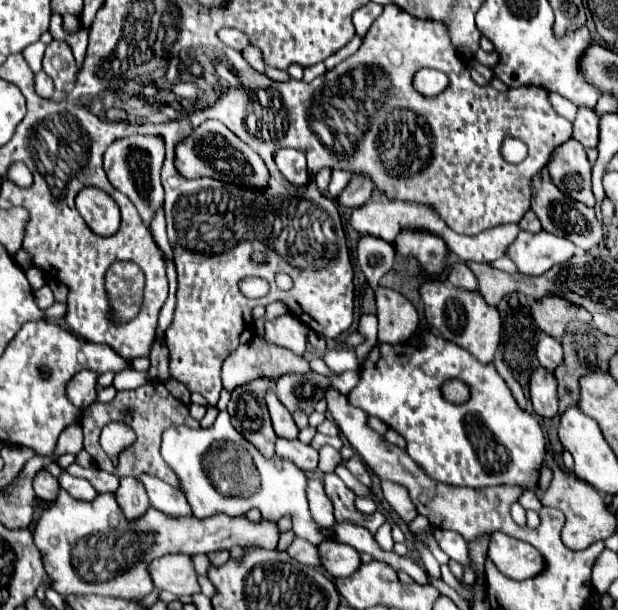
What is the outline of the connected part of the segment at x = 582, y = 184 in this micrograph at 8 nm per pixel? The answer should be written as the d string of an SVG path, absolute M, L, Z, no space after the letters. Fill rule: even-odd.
M574 137L556 147L556 151L550 155L548 173L556 187L574 201L594 207L596 201L590 189L590 171L592 167L588 163L586 149Z

